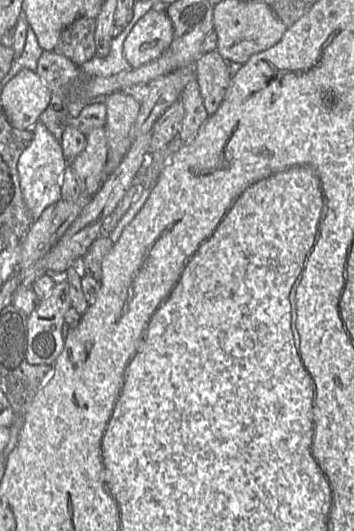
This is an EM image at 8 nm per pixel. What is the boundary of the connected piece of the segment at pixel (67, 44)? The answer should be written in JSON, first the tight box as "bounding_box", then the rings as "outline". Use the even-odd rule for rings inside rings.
{"bounding_box":[53,18,96,65],"outline":[[[76,18],[62,30],[53,51],[69,58],[76,65],[92,59],[96,55],[95,27],[96,19]]]}

